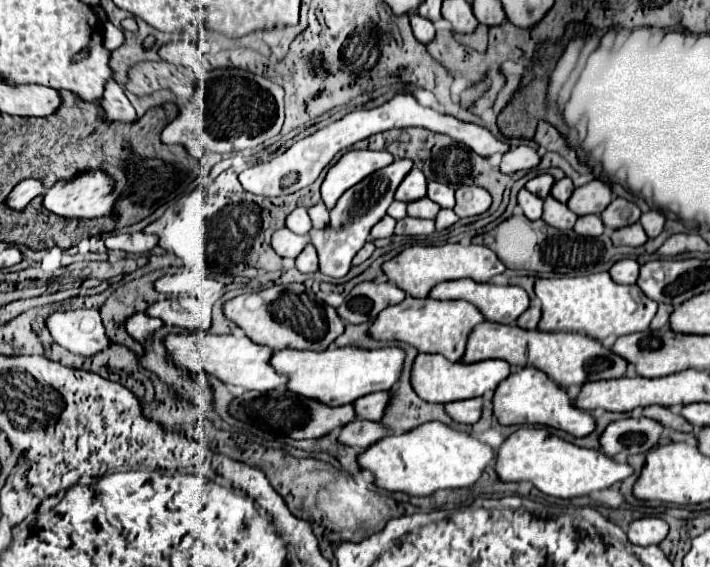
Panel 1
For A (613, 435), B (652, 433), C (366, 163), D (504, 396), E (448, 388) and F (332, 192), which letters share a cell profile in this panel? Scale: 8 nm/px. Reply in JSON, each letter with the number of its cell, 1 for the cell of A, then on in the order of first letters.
{"A":1,"B":1,"C":2,"D":3,"E":4,"F":2}

